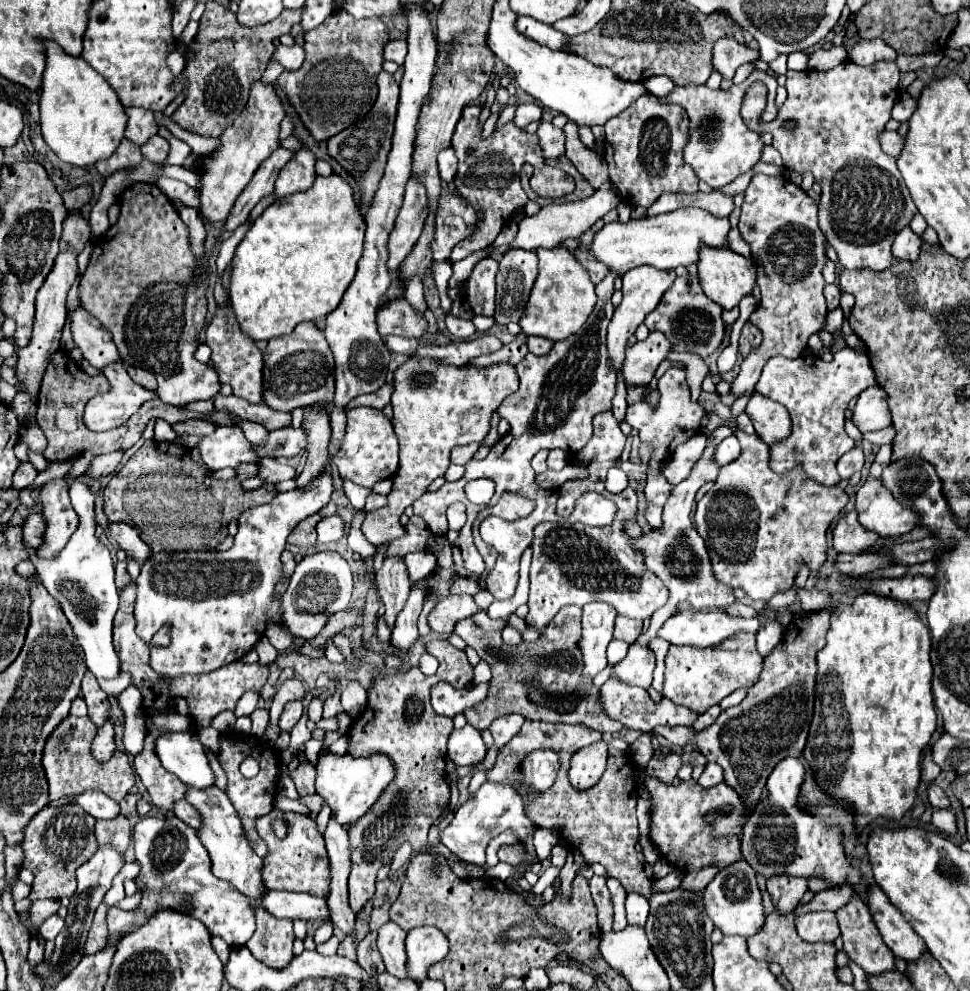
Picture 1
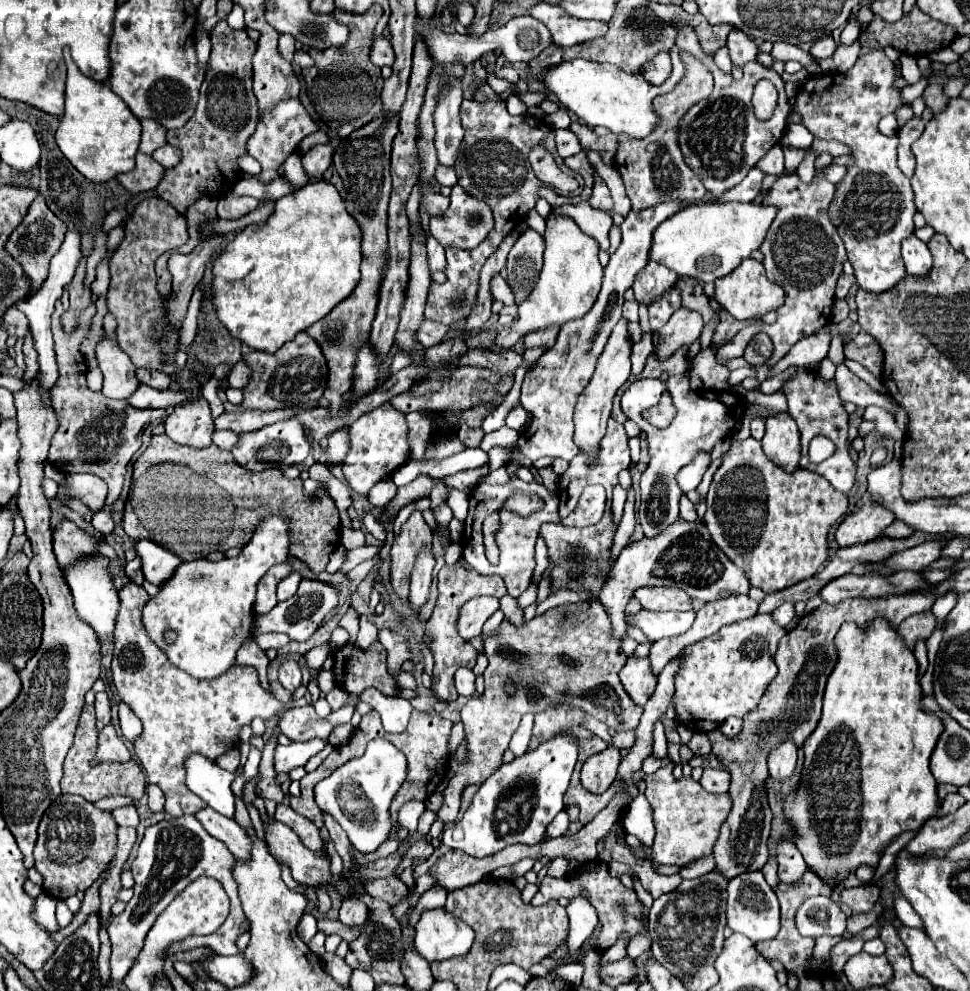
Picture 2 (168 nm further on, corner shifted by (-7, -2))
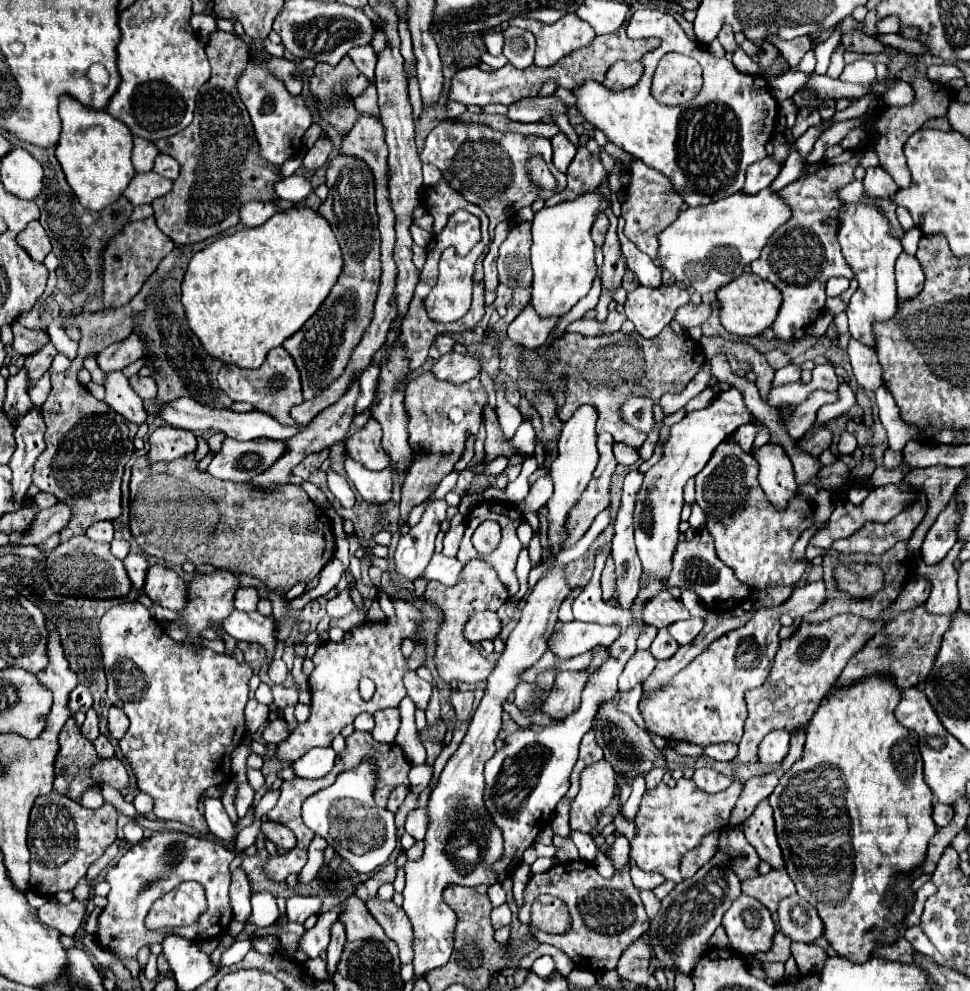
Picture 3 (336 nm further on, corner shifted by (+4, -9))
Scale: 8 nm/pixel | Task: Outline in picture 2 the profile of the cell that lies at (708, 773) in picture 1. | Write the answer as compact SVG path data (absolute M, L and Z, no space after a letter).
M704 768L700 784L708 792L724 794L728 792L728 786L730 786L730 774L724 768Z

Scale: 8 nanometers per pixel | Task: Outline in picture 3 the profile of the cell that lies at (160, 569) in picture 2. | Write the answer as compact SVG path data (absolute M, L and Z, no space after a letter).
M151 565L147 573L145 593L165 609L181 611L185 607L185 581L167 567Z

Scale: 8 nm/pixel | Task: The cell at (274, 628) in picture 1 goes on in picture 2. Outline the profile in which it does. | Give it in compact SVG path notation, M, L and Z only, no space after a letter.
M292 572L290 576L286 576L278 584L278 600L288 600L294 592L297 592L298 582L300 582L300 574L298 572Z

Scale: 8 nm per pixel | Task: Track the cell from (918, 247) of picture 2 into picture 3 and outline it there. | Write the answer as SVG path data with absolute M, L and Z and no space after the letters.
M901 253L895 265L895 277L897 277L897 297L907 301L917 297L917 293L923 289L923 269L919 261L913 255Z

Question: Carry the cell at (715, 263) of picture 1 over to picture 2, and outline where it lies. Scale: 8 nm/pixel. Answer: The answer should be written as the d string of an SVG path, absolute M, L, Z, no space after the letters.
M746 258L744 262L740 262L740 266L736 270L732 270L732 274L726 274L724 278L718 278L714 282L716 292L714 292L714 300L728 310L736 320L758 320L762 318L768 310L776 310L782 302L784 302L784 290L770 282L764 274L764 266L752 258Z

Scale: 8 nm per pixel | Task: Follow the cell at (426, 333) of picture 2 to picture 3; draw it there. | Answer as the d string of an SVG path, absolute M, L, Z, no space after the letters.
M439 335L439 337L435 339L435 347L437 347L437 351L439 351L441 355L451 353L451 351L453 351L453 345L455 345L455 339L453 339L451 335Z

